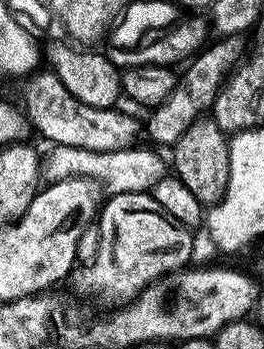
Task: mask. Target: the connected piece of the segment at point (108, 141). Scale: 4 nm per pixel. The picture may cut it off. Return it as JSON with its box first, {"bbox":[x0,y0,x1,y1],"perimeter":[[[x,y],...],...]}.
{"bbox":[22,72,140,154],"perimeter":[[[34,72],[25,79],[22,86],[24,114],[31,127],[50,141],[60,146],[79,146],[107,154],[110,150],[125,150],[140,134],[140,122],[132,115],[120,114],[116,108],[105,110],[99,106],[85,106],[66,91],[64,84],[53,72]]]}

